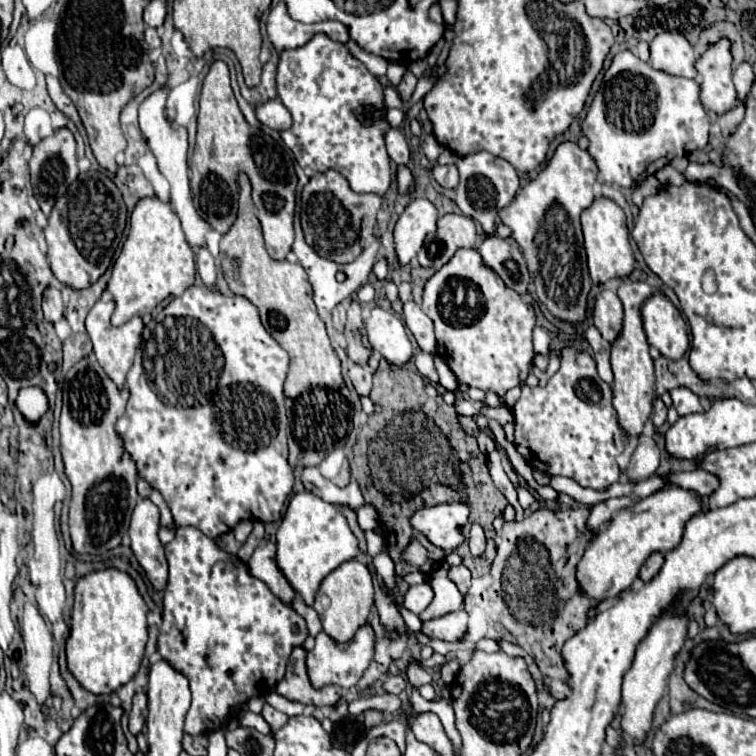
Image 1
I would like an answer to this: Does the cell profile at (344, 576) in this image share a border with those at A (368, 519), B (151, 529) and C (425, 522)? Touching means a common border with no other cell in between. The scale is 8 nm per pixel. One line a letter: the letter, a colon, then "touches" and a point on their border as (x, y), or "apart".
A: apart
B: apart
C: apart

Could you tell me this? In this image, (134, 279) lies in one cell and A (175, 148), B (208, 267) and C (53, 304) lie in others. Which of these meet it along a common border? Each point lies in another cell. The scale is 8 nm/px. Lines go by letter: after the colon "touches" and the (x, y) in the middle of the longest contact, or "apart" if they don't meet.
A: touches (181, 227)
B: touches (195, 266)
C: apart

